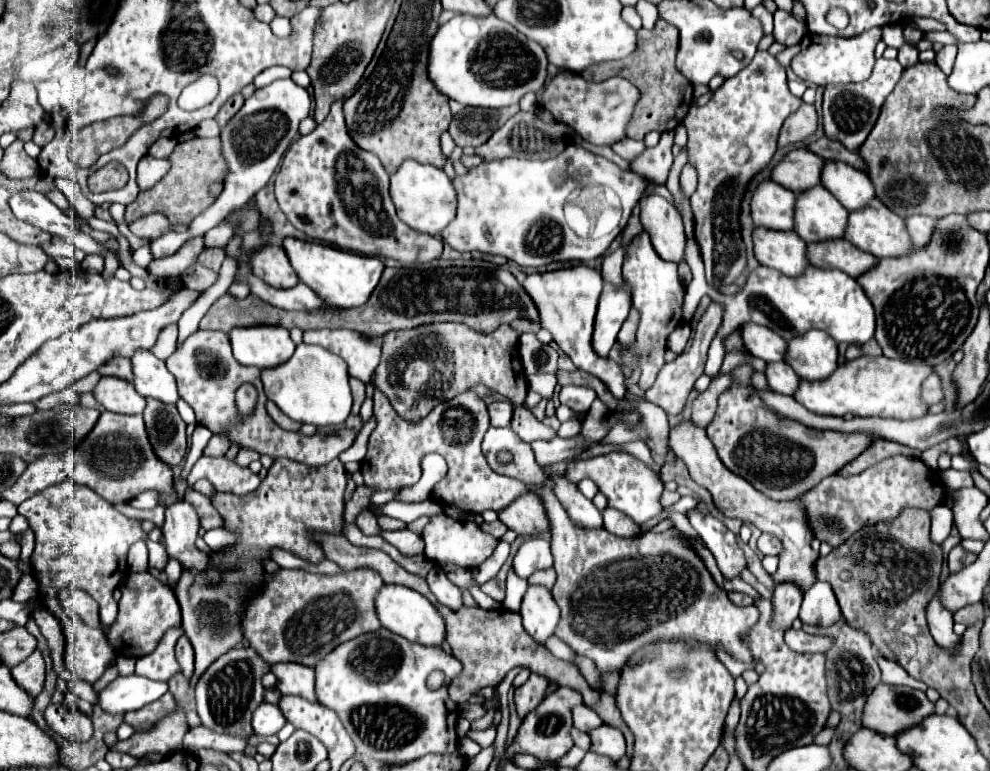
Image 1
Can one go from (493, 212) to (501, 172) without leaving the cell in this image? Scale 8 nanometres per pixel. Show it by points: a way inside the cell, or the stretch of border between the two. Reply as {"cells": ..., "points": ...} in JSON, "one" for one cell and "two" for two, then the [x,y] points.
{"cells":"one","points":[[490,212]]}

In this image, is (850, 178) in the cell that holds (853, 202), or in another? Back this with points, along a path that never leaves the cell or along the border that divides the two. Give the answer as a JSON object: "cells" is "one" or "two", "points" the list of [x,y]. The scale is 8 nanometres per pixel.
{"cells":"one","points":[[849,190]]}

